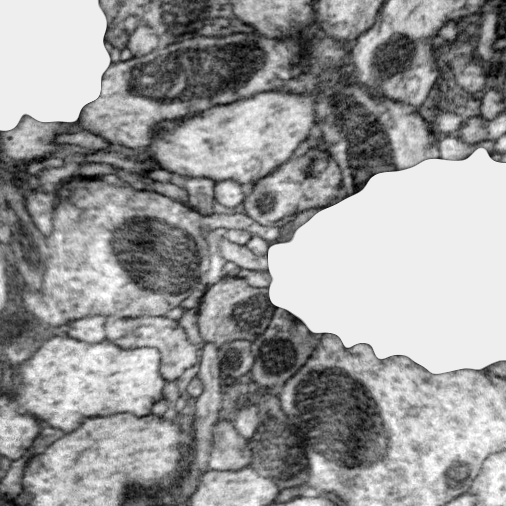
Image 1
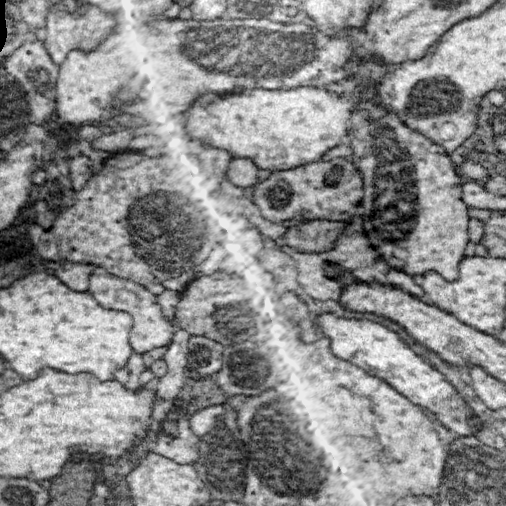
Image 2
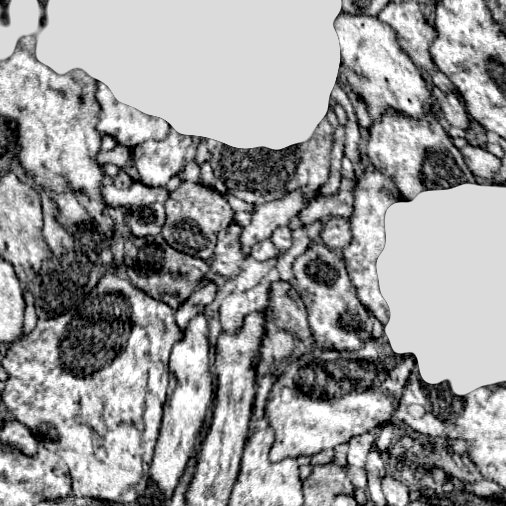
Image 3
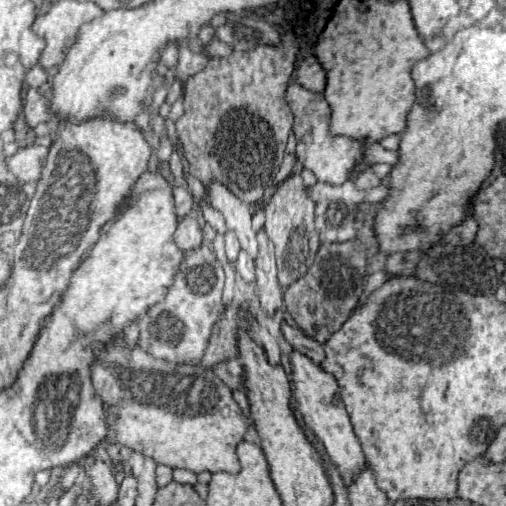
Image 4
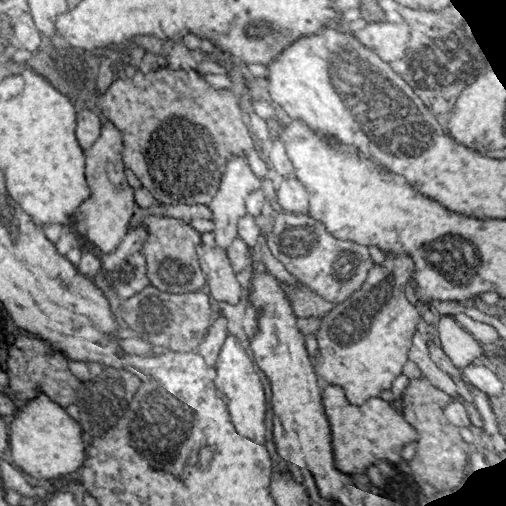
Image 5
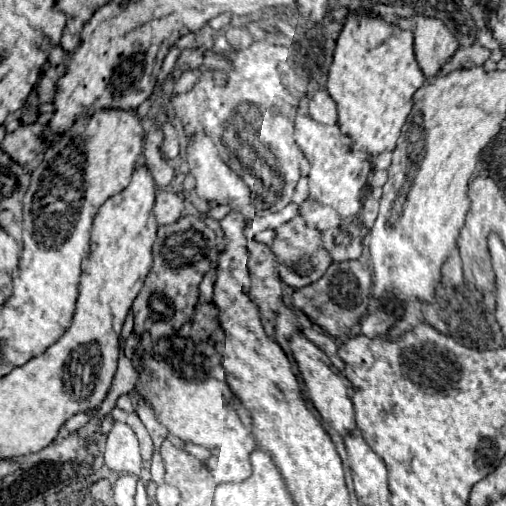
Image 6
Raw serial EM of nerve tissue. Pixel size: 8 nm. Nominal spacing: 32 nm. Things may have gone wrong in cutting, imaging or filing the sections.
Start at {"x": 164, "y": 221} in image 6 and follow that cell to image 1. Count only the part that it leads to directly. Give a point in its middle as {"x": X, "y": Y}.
{"x": 230, "y": 194}

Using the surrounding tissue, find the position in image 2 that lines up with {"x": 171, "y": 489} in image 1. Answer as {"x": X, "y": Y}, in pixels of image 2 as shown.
{"x": 116, "y": 459}

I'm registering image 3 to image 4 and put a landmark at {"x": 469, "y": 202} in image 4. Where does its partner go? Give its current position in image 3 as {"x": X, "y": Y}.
{"x": 44, "y": 202}

